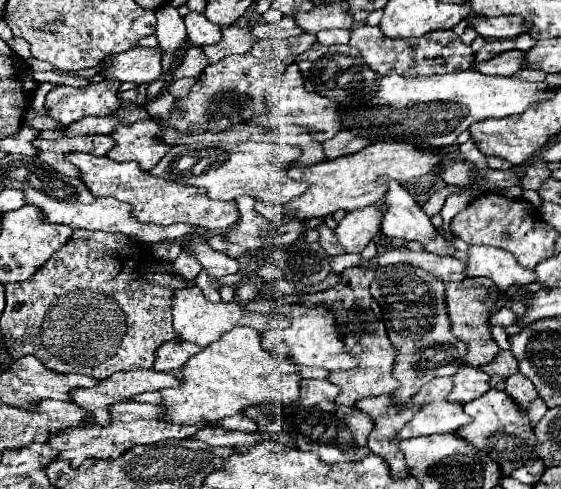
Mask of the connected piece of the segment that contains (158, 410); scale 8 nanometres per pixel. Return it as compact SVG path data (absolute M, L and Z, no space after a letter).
M124 401L124 403L114 403L110 407L112 413L112 423L108 427L82 427L82 429L74 429L74 431L64 431L58 435L52 435L48 439L48 445L60 451L60 461L66 459L72 463L72 467L78 467L84 459L90 457L98 457L98 459L116 459L122 453L126 453L130 447L134 445L148 445L148 443L158 443L164 439L184 439L184 437L192 437L194 433L198 433L202 427L208 427L210 423L196 423L196 425L178 425L178 423L170 423L164 419L158 419L158 415L162 415L162 407L156 405L148 405L148 403L136 403L136 401Z

